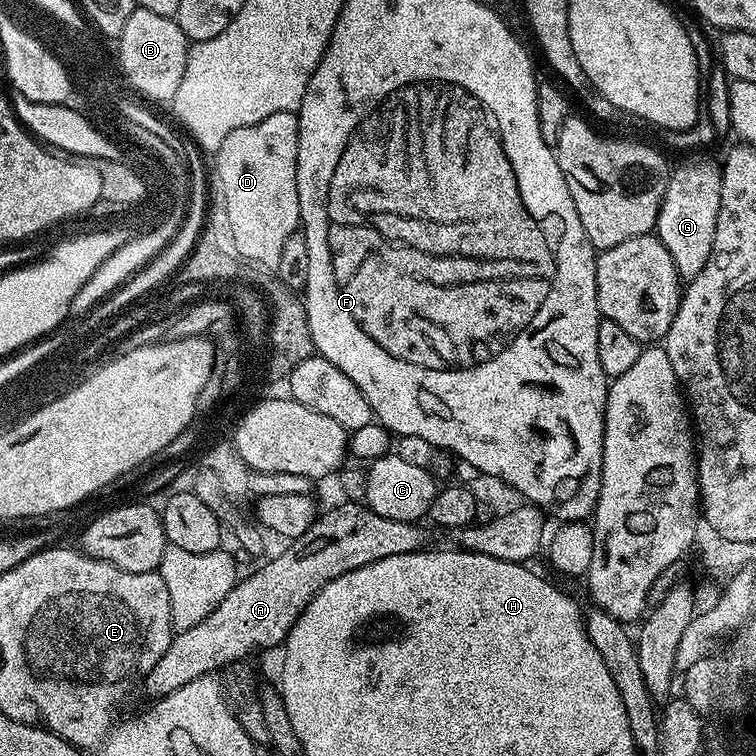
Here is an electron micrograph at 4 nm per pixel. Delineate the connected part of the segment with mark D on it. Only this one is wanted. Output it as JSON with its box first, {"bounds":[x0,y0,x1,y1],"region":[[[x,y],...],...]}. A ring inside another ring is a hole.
{"bounds":[214,113,301,265],"region":[[[297,113],[270,114],[270,118],[262,118],[262,122],[254,126],[242,126],[238,130],[230,130],[230,134],[222,138],[222,146],[214,153],[220,160],[220,177],[228,200],[232,231],[239,241],[239,248],[249,256],[271,261],[275,265],[278,262],[278,254],[282,254],[282,244],[286,242],[286,238],[290,238],[290,234],[294,234],[301,227],[296,181],[299,133],[300,121]]]}

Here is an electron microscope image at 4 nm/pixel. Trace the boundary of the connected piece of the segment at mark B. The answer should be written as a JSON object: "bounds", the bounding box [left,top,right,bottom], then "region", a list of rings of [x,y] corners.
{"bounds":[118,6,190,102],"region":[[[137,6],[133,8],[130,18],[126,18],[126,26],[122,26],[118,43],[118,68],[132,78],[132,88],[145,101],[148,99],[170,102],[178,90],[178,82],[182,82],[190,47],[188,35],[176,25],[175,19],[153,14],[150,10]]]}

